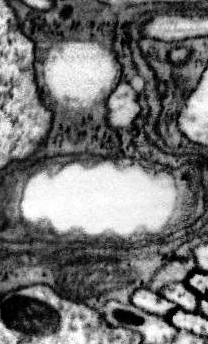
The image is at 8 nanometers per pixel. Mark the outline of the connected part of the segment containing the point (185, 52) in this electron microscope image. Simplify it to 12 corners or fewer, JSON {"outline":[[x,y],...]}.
{"outline":[[175,47],[169,53],[171,65],[183,65],[191,49]]}

